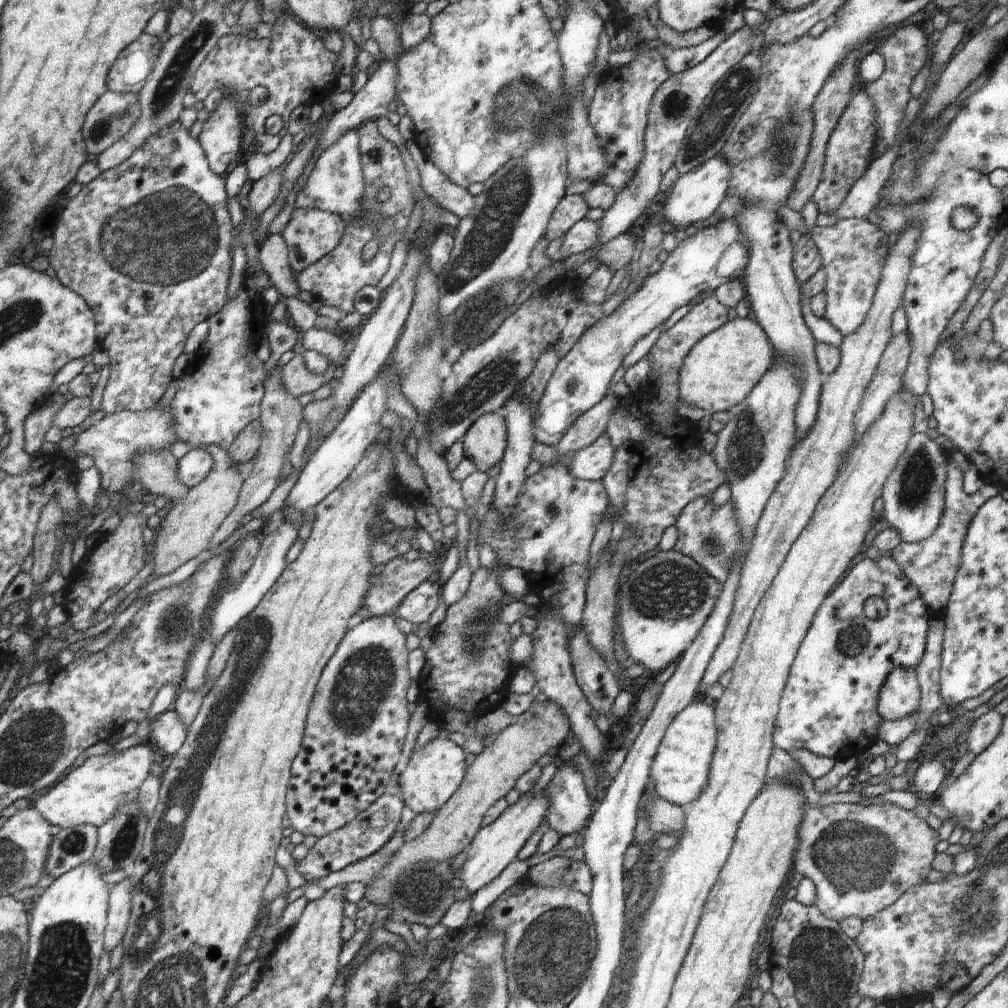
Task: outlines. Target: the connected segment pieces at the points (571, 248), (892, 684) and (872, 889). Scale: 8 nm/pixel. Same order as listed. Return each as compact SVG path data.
M582 219L566 232L555 258L562 258L565 261L572 255L592 249L596 244L598 244L598 221Z
M896 666L880 688L876 708L883 720L909 718L918 710L921 700L917 673L914 668Z
M804 802L804 820L800 824L798 842L793 863L798 878L809 879L816 890L815 908L826 918L840 923L844 918L854 916L862 921L888 908L900 898L908 888L927 882L932 870L935 845L940 838L936 830L913 811L904 810L891 803L863 806L852 803L835 803L827 806L812 806Z

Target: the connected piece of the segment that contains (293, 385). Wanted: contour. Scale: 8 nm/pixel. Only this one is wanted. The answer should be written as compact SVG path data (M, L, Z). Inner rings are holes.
M295 354L294 358L282 367L280 374L282 386L294 396L300 398L301 395L314 393L323 386L324 374L312 374L300 354Z

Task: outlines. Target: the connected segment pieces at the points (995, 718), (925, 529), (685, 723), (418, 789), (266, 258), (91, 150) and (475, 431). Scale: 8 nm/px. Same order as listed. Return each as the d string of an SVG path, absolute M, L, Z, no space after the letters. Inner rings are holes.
M992 709L972 723L967 732L966 744L975 756L981 754L996 740L1003 724L1003 718L1000 712Z
M913 434L904 450L900 454L894 470L888 474L880 498L884 502L882 516L887 519L892 530L898 532L900 540L906 544L924 542L928 540L944 514L946 462L949 453L941 449L933 440L933 434Z
M693 701L672 720L668 726L667 732L660 742L657 754L652 760L650 768L649 782L654 784L656 794L670 803L676 804L678 807L686 809L690 802L694 802L696 798L700 798L700 794L704 792L704 786L708 785L708 772L710 772L710 762L716 748L716 726L714 724L714 709L702 701Z
M437 737L423 747L414 749L409 758L408 766L400 776L397 784L402 792L401 800L407 809L407 815L420 815L424 812L437 812L448 802L450 796L462 784L467 770L463 748L451 740Z
M269 234L258 247L260 264L279 296L296 297L300 290L289 266L289 250L281 234Z
M138 93L102 94L88 113L80 134L91 158L105 152L123 138L140 118Z
M496 413L482 414L470 428L462 442L464 457L476 464L481 472L488 472L506 451L506 422Z

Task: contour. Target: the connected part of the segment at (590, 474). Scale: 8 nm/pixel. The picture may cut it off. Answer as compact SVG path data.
M606 433L601 435L590 446L572 454L568 472L578 480L602 481L611 465L615 448Z

